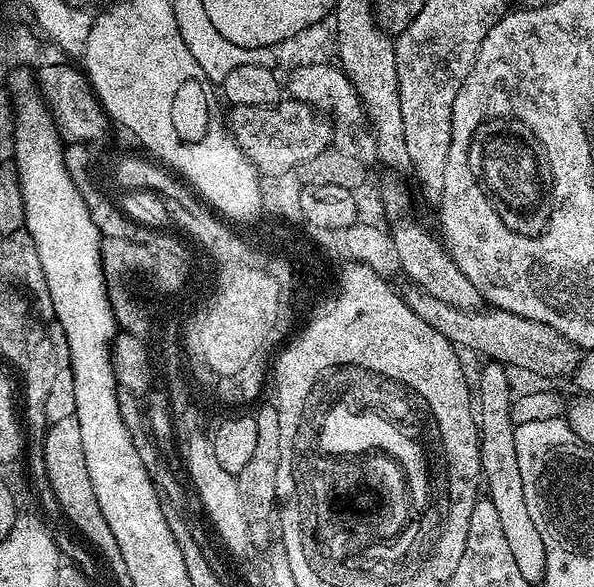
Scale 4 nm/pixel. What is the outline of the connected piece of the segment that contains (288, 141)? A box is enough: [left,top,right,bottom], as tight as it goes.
[225,99,333,173]

